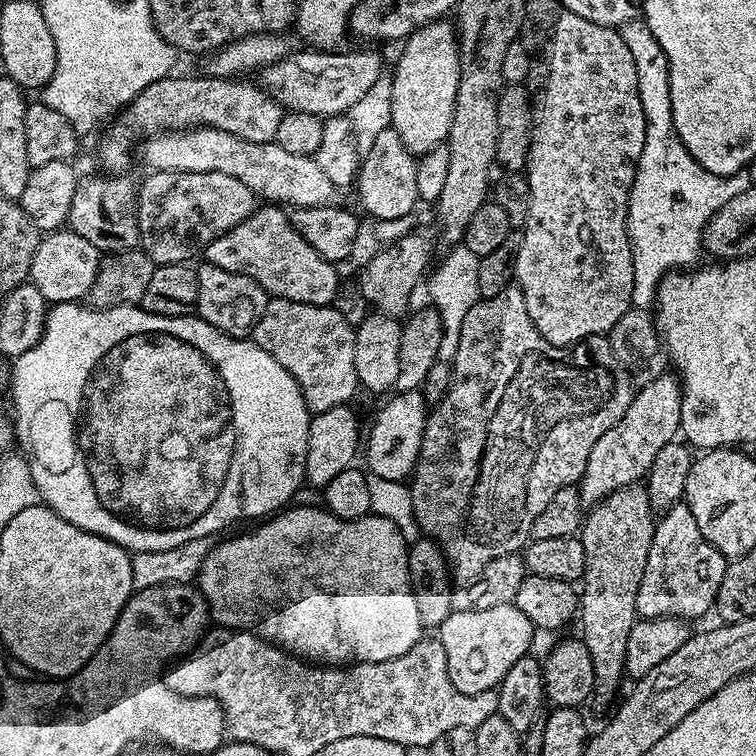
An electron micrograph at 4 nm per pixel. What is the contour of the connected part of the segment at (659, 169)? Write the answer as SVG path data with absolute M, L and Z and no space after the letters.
M640 18L631 20L629 24L623 24L618 31L622 42L626 42L630 54L634 54L634 70L638 70L638 94L642 98L642 110L646 118L646 142L642 146L640 159L636 161L636 177L628 195L628 241L632 243L634 258L632 307L651 309L660 279L669 272L695 265L697 263L695 260L702 256L704 227L709 218L718 210L722 210L722 206L726 206L730 198L753 187L754 181L748 176L747 171L736 172L733 176L710 174L710 170L703 168L690 155L674 130L674 118L670 106L670 66L662 46L658 46L658 38L654 38L647 23Z

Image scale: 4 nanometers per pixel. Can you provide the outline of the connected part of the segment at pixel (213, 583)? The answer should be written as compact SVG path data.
M288 506L279 514L273 515L271 519L265 519L252 527L256 526L257 528L242 533L240 540L236 536L230 537L225 542L224 548L221 548L221 543L216 542L201 564L198 587L205 602L208 603L209 617L219 627L250 632L313 666L351 666L353 664L386 662L390 658L398 658L398 654L406 654L406 650L410 650L410 646L414 646L422 639L418 605L414 603L414 594L408 577L408 544L404 542L397 526L387 523L383 517L373 514L362 517L359 522L346 522L342 518L328 513L328 509L323 506Z

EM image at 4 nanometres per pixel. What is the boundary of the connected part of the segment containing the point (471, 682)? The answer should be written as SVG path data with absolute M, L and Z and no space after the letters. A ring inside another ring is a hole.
M513 602L502 606L490 606L490 610L453 611L438 630L442 650L446 650L446 670L454 690L462 694L482 694L499 689L502 678L518 662L529 655L534 629L530 618L518 610Z

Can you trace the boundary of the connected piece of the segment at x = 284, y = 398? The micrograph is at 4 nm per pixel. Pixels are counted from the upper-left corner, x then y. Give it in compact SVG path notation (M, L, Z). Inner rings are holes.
M80 302L71 304L58 304L48 309L48 318L44 321L44 335L40 341L30 350L26 350L22 355L15 357L13 368L10 368L10 411L14 417L14 428L17 433L25 432L24 448L26 459L32 471L32 481L36 487L39 499L53 508L59 516L66 518L74 526L86 530L90 534L98 534L110 542L120 544L128 549L129 553L140 551L160 551L170 550L172 547L182 546L184 542L191 539L200 539L203 536L215 537L223 528L231 526L235 520L252 520L257 518L268 518L279 513L293 499L299 488L305 483L304 467L306 466L306 438L308 437L308 421L310 413L306 402L302 398L302 390L298 382L266 350L262 350L253 344L251 339L239 336L228 336L225 332L219 332L214 326L210 326L206 321L200 319L199 315L189 314L186 316L159 316L153 312L146 312L143 308L134 304L123 304L117 308L90 308Z

